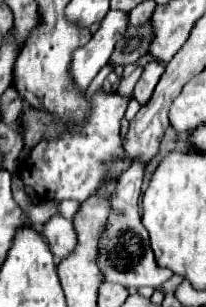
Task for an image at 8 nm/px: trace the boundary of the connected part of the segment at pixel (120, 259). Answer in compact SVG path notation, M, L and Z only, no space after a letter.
M135 163L131 167L121 175L115 193L111 195L113 215L109 219L109 225L107 225L105 233L103 233L101 251L99 251L99 267L105 273L105 281L109 281L109 283L121 283L125 287L143 287L143 285L149 285L149 287L157 289L173 273L171 273L171 269L159 267L157 261L155 261L153 249L149 245L147 229L143 227L143 223L139 219L139 213L137 213L137 203L139 203L139 193L141 193L141 181L143 181L143 167L141 167L141 163Z

